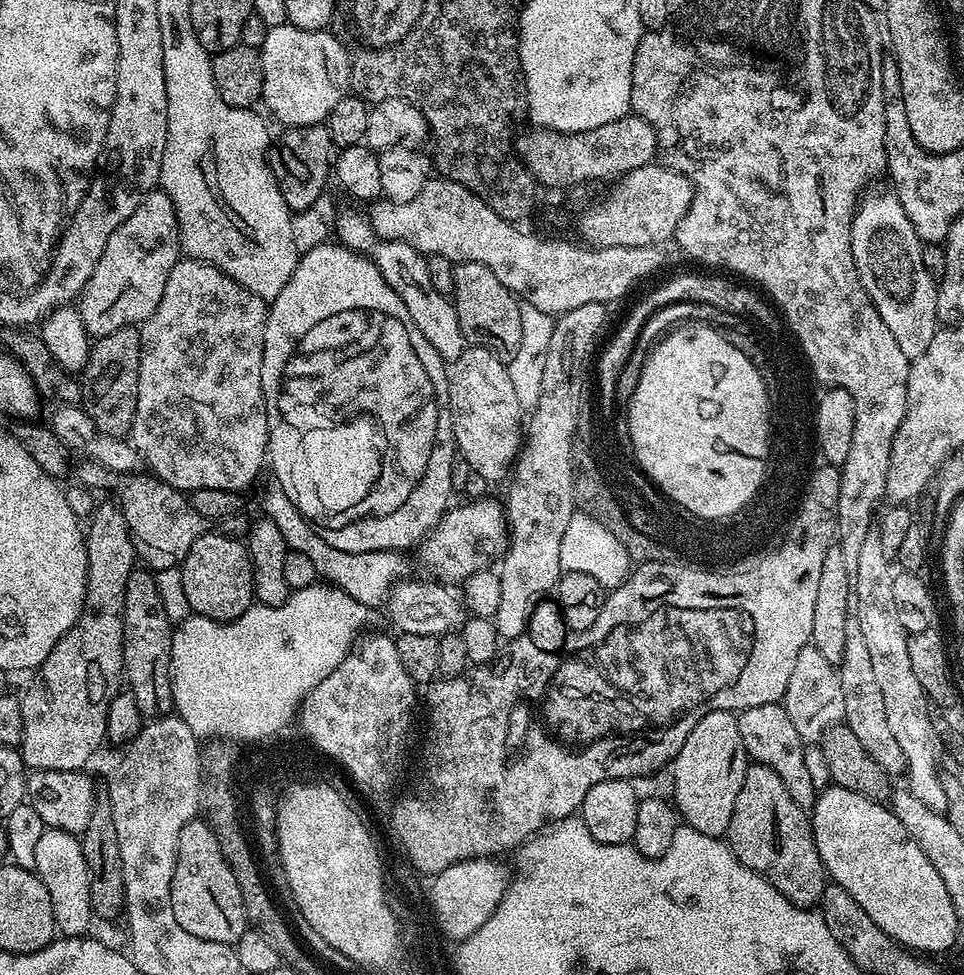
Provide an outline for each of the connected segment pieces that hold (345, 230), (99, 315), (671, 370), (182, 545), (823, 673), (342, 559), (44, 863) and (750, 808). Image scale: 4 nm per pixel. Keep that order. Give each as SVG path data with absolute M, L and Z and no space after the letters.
M344 212L337 220L334 220L334 236L344 247L351 252L359 252L362 256L367 256L375 264L382 274L382 278L402 298L402 302L408 311L408 319L422 330L422 338L442 354L446 362L453 362L459 358L466 347L466 338L462 334L462 326L458 326L458 314L456 305L451 299L443 296L434 290L433 283L430 282L430 275L427 269L427 259L418 251L411 248L404 240L381 240L372 228L371 219L360 216L351 216Z
M149 191L134 214L130 214L114 234L110 234L106 250L102 250L102 258L98 258L94 274L90 274L90 282L86 282L78 297L80 317L89 337L99 338L114 334L114 330L143 325L150 314L158 310L170 270L174 270L181 256L176 207L164 191Z
M692 322L687 326L680 326L669 331L661 339L660 343L649 352L648 361L644 363L644 369L640 375L638 386L632 395L632 401L626 405L626 412L628 412L626 421L629 433L632 435L635 462L648 480L671 503L680 504L696 514L703 513L705 516L718 516L724 515L726 512L732 512L733 509L740 507L740 504L744 503L748 496L752 495L757 481L760 480L761 460L764 458L765 450L765 411L768 409L768 404L767 400L764 399L764 389L761 387L763 378L760 376L757 361L749 353L732 346L724 337L723 331L717 330L715 332L714 329L707 328L706 325L700 323L704 322Z
M142 473L123 475L119 481L116 494L120 498L120 513L125 517L135 555L140 562L145 563L143 565L147 569L157 573L164 569L179 567L183 563L185 554L189 552L190 546L197 541L197 538L210 530L210 522L194 510L191 501L185 497L180 489L170 486L164 480L156 478L155 475L147 474L148 476L146 476Z
M810 642L798 658L794 674L790 674L790 682L786 682L782 703L786 714L790 714L794 730L798 730L806 742L818 742L824 737L824 732L830 730L830 726L844 719L846 698L842 698L842 682L837 665L826 662L826 657Z
M319 531L314 534L314 556L306 557L314 565L317 577L331 587L340 588L354 602L364 604L369 610L383 605L388 599L392 586L409 575L406 556L399 552L367 552L350 554L346 550L337 550L324 540Z
M45 827L34 854L35 873L50 894L50 906L54 906L54 922L57 933L64 938L80 938L94 924L90 902L90 874L80 840L71 832Z
M749 763L742 778L742 790L738 790L738 799L734 802L734 814L730 814L726 843L736 855L736 860L742 862L742 866L770 882L770 886L774 886L778 894L782 894L798 907L812 910L823 901L826 873L818 854L818 846L814 842L809 813L800 808L798 802L794 802L790 790L786 790L786 784L782 782L782 778L778 778L778 774L774 774L774 770L770 770L770 766Z

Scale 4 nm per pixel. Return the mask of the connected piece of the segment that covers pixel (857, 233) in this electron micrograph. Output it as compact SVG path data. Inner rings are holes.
M891 190L877 196L865 195L852 213L852 253L860 281L868 291L872 305L882 314L890 334L898 341L902 354L911 362L926 354L926 346L934 338L937 281L922 266L922 242L902 210L902 202Z

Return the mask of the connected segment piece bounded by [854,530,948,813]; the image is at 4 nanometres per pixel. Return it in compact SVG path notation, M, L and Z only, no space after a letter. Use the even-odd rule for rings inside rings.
M873 530L866 542L862 542L862 550L858 554L856 592L858 604L854 618L870 650L874 682L878 682L882 699L886 701L886 719L890 721L890 730L894 730L894 738L898 738L898 746L902 746L908 776L907 791L912 792L914 798L926 802L930 810L947 813L946 790L942 790L941 773L936 773L940 768L942 745L932 725L928 695L922 690L914 669L910 667L910 633L902 626L894 607L894 564L882 551L879 531Z

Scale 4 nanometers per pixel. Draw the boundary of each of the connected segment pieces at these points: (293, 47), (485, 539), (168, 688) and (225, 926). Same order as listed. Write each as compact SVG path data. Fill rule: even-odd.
M280 24L276 28L269 28L266 34L266 42L264 47L259 49L260 61L262 62L262 70L264 71L264 94L262 97L263 107L268 107L278 119L288 128L301 128L302 126L310 126L311 124L323 124L328 119L330 110L334 110L334 106L338 106L338 102L349 91L350 77L352 74L352 61L350 59L349 49L344 49L344 44L336 36L331 36L331 31L307 32L301 28L296 28L293 24Z
M481 498L457 503L449 507L444 517L437 522L431 532L420 541L414 555L424 568L432 568L431 575L440 582L463 582L476 572L485 571L492 556L500 556L510 544L510 525L502 511L502 504L496 500Z
M129 571L129 581L126 582L124 610L124 671L127 687L138 702L141 717L159 718L173 711L172 702L172 634L173 621L169 620L162 606L162 598L158 594L155 575L151 571Z
M204 818L194 819L182 826L174 878L170 886L170 902L174 918L178 918L178 926L182 926L182 930L190 930L194 938L234 946L240 941L242 934L249 931L242 893L227 865L214 830Z

